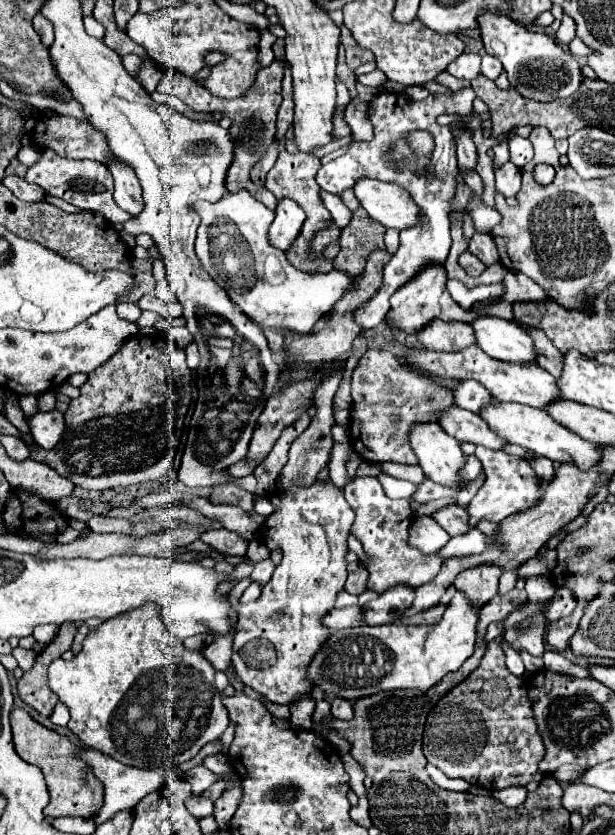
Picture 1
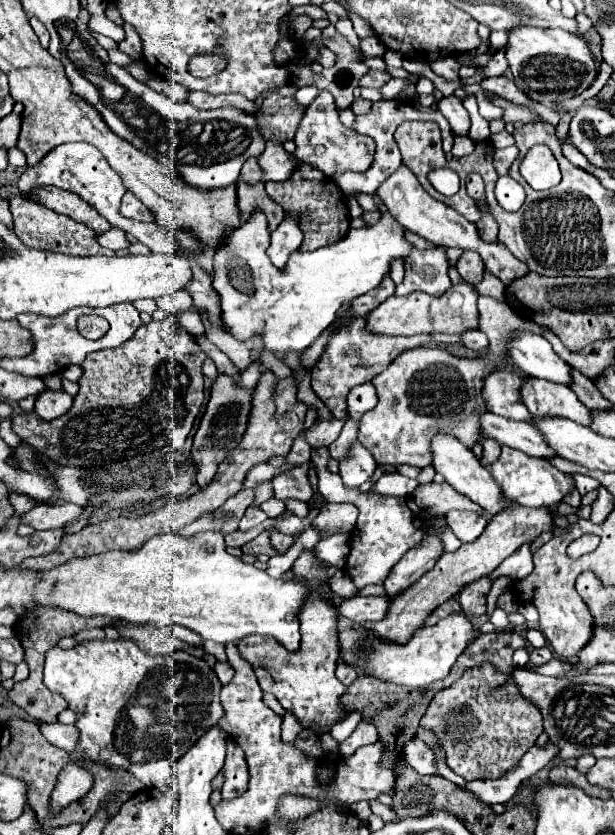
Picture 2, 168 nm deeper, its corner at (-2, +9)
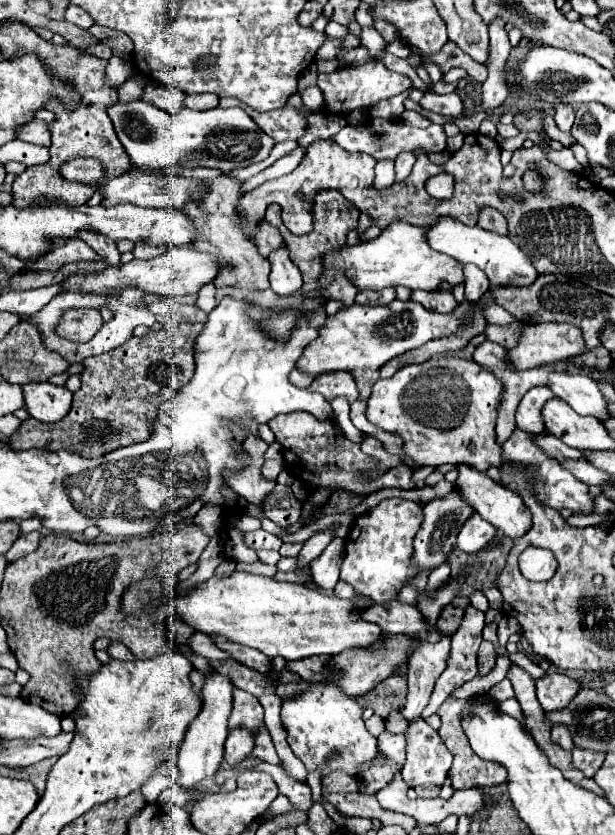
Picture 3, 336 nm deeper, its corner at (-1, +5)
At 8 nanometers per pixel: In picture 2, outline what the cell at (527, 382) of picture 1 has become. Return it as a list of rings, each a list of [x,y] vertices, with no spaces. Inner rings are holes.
[[[525,376],[519,388],[521,400],[533,416],[553,414],[571,418],[583,426],[589,426],[589,408],[585,408],[569,386],[553,384],[551,380],[537,380],[535,376]]]

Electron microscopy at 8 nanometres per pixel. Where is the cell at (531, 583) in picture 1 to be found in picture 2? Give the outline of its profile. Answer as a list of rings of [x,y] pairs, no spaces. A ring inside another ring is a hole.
[[[529,544],[521,546],[513,556],[509,556],[509,560],[505,560],[505,562],[495,570],[497,576],[501,576],[501,574],[511,576],[511,578],[517,576],[517,580],[529,576],[529,572],[533,572],[533,554],[531,554],[531,550],[529,550]]]

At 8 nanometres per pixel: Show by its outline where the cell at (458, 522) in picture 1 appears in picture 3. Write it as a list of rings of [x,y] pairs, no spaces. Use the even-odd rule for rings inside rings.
[[[474,514],[466,520],[464,528],[458,534],[458,548],[462,552],[478,552],[482,550],[486,544],[492,542],[492,538],[496,536],[496,528],[486,522],[482,516]]]

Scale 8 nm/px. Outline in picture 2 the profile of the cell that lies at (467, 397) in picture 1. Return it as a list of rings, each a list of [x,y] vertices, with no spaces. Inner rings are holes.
[[[491,372],[489,376],[485,376],[481,396],[485,400],[487,410],[513,420],[529,420],[531,414],[517,394],[521,380],[521,374],[509,372]]]

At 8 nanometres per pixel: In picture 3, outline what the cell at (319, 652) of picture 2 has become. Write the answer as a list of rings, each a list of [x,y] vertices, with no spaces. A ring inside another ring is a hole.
[[[316,684],[308,692],[282,702],[282,724],[288,732],[288,744],[294,756],[304,762],[308,774],[320,770],[320,778],[324,778],[334,770],[342,770],[356,776],[362,764],[374,760],[378,752],[376,738],[366,730],[362,712],[362,706],[334,684]]]

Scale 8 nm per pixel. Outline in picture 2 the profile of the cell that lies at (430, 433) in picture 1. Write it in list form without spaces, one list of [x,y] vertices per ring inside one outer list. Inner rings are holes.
[[[443,432],[435,434],[433,440],[431,440],[431,456],[433,456],[433,468],[435,468],[435,472],[443,474],[443,478],[457,492],[465,494],[467,498],[471,498],[481,508],[489,510],[491,514],[497,514],[497,512],[501,512],[503,508],[509,506],[509,502],[501,496],[501,490],[497,488],[493,476],[489,474],[489,470],[481,468],[479,458],[469,448],[465,448],[455,436],[449,436],[449,434],[443,434]]]

